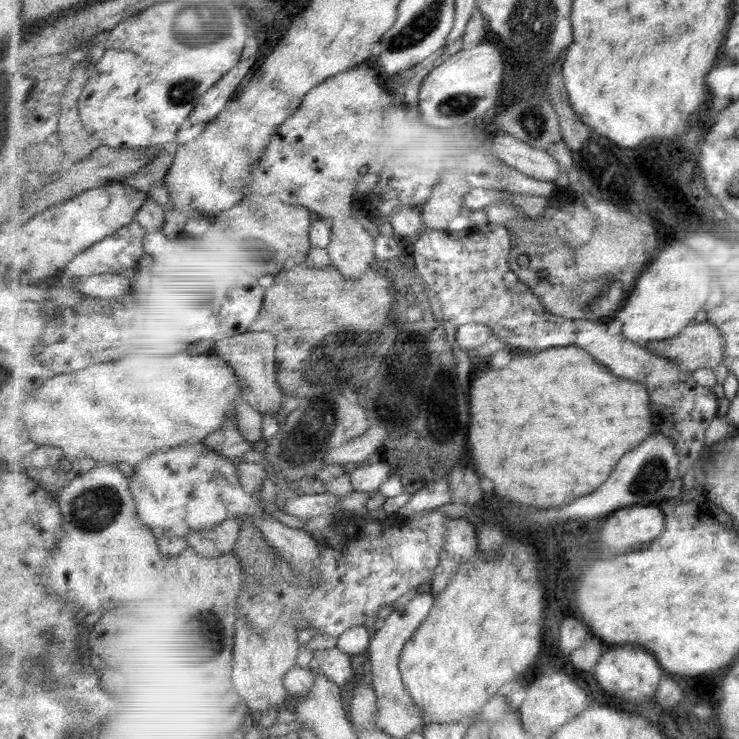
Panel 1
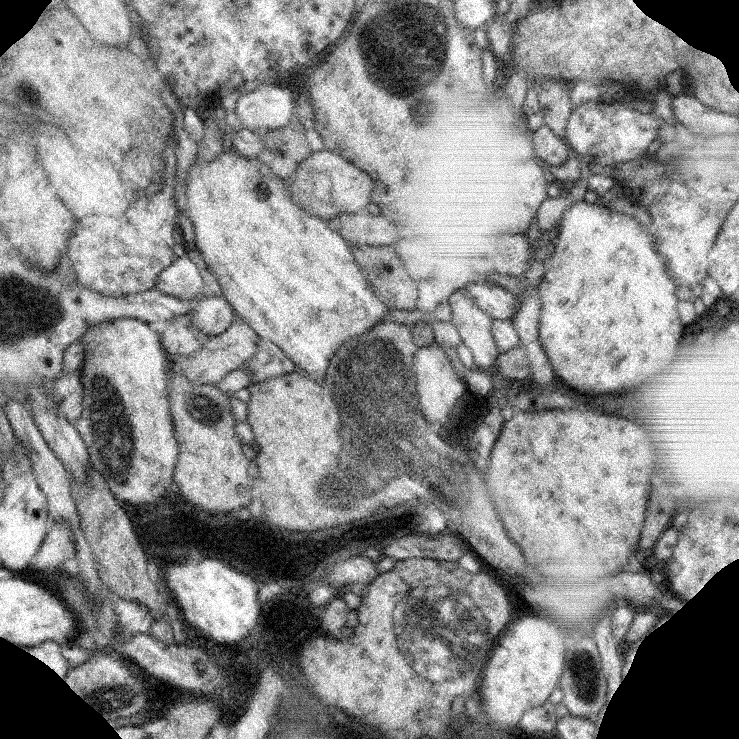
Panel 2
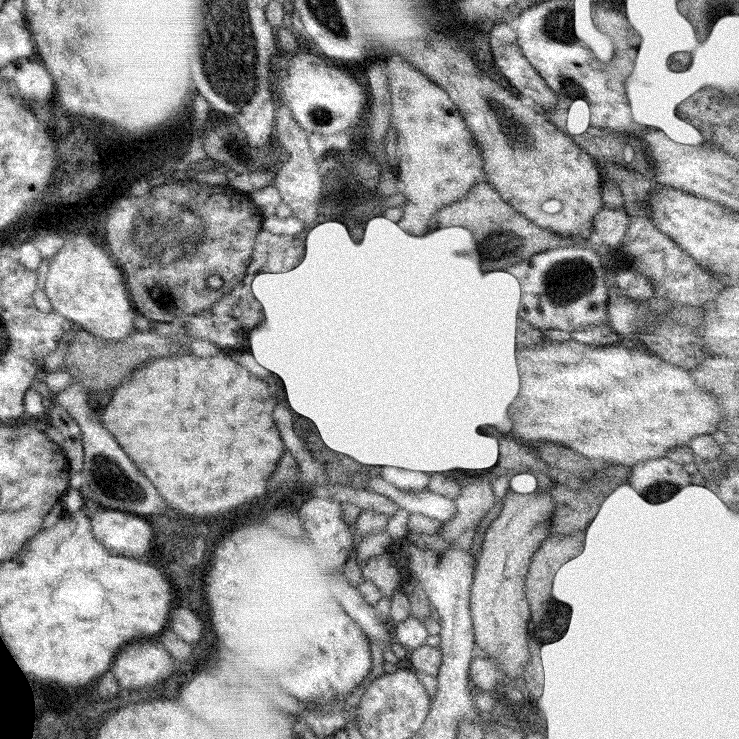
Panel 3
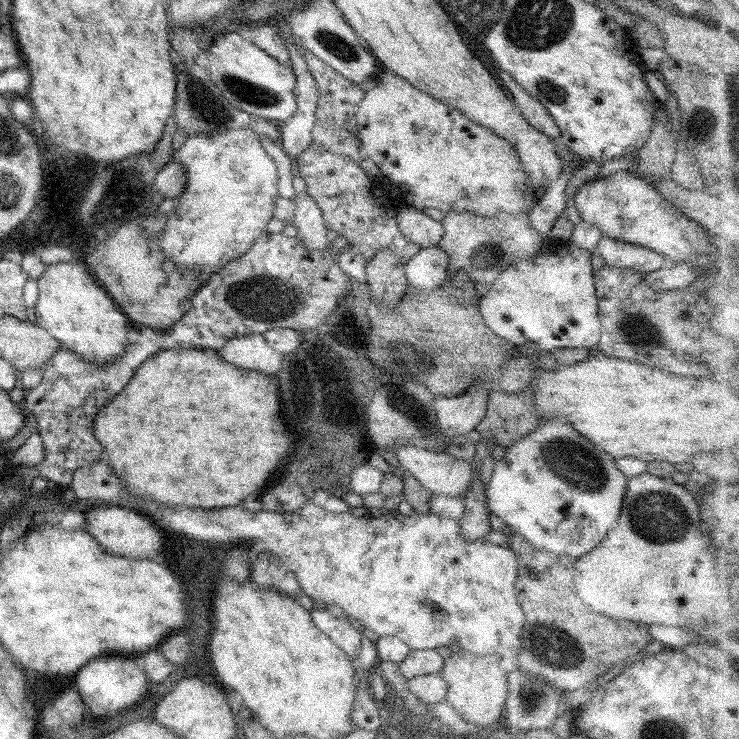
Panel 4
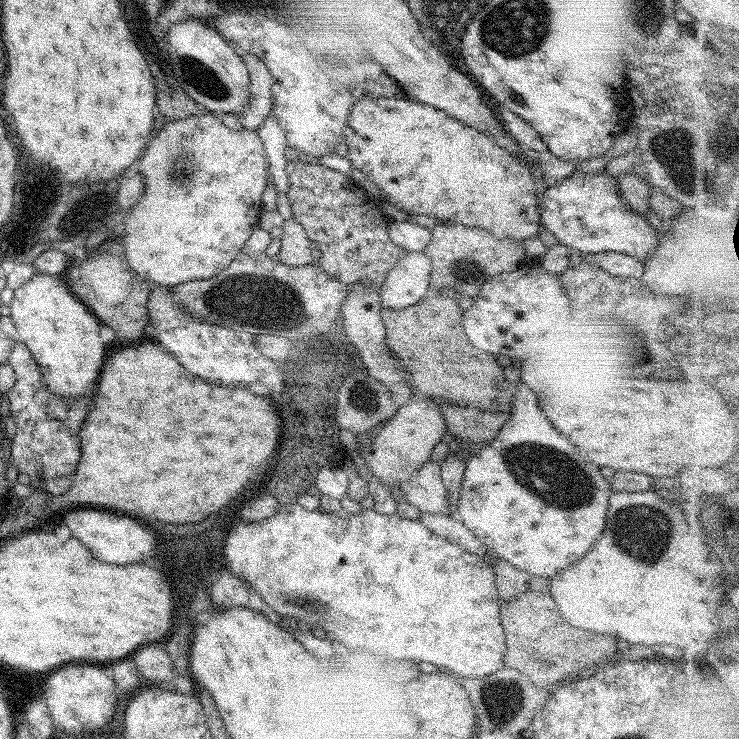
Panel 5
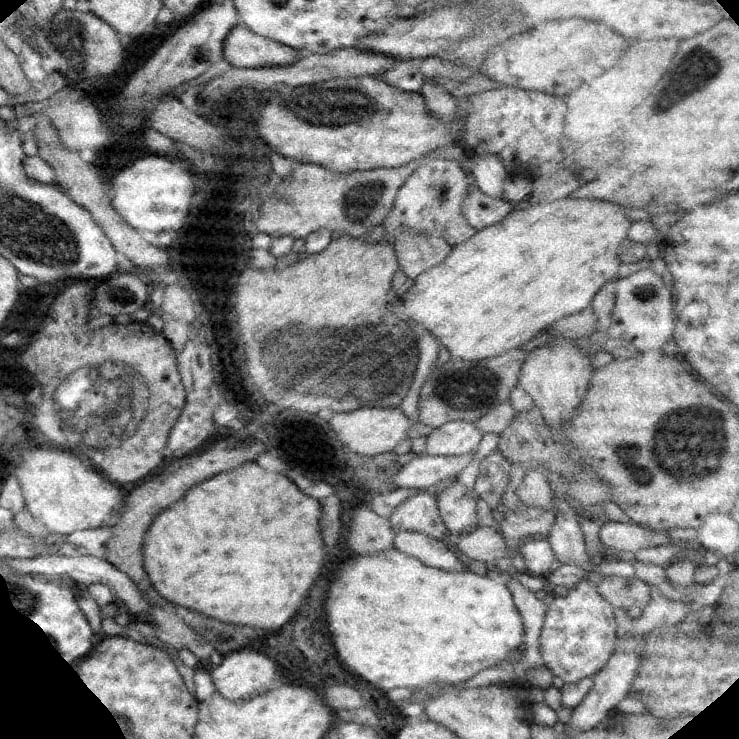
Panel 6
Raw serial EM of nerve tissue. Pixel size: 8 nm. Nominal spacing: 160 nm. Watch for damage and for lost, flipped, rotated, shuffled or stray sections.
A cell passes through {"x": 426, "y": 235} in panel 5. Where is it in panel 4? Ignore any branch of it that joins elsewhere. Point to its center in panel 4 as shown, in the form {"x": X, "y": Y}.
{"x": 424, "y": 232}

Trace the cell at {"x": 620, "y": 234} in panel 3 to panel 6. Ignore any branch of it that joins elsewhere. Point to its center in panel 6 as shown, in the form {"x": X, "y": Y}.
{"x": 440, "y": 103}

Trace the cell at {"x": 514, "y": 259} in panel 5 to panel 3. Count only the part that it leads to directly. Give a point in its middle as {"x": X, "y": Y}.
{"x": 485, "y": 224}

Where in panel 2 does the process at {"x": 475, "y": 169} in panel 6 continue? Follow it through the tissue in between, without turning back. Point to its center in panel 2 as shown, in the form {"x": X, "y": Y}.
{"x": 181, "y": 278}

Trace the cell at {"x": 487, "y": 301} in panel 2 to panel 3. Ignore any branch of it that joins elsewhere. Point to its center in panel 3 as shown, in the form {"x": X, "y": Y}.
{"x": 326, "y": 532}

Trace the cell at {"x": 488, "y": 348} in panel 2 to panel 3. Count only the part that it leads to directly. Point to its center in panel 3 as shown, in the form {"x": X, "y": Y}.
{"x": 439, "y": 507}

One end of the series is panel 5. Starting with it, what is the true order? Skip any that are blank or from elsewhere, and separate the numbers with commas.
5, 4, 1, 3, 6, 2

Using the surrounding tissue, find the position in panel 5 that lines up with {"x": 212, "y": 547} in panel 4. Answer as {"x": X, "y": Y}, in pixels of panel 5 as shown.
{"x": 181, "y": 548}

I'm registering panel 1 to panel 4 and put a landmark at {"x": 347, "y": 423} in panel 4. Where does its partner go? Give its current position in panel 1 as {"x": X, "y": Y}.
{"x": 391, "y": 423}

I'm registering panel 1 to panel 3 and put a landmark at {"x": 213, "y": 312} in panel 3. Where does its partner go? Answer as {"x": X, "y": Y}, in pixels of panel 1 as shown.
{"x": 551, "y": 306}

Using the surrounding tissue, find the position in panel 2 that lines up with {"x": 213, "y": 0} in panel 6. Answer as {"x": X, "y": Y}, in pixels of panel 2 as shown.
{"x": 26, "y": 576}

